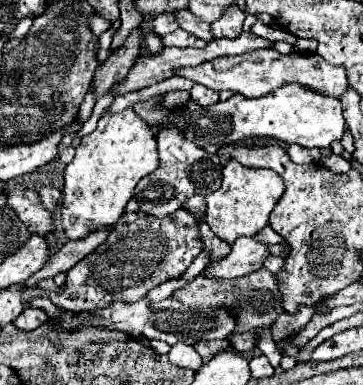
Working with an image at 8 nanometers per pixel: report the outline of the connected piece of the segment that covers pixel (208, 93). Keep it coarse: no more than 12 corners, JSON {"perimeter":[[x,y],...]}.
{"perimeter":[[195,84],[189,94],[197,104],[219,102],[219,92]]}

